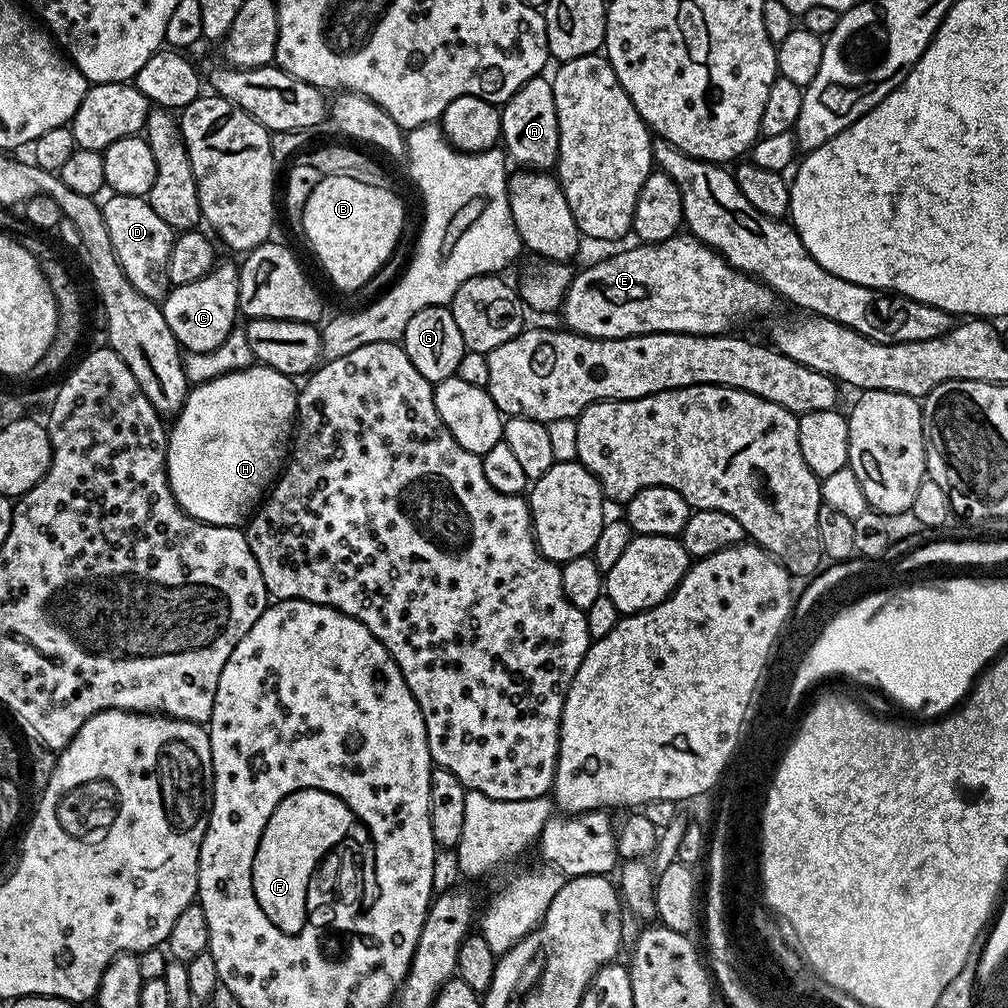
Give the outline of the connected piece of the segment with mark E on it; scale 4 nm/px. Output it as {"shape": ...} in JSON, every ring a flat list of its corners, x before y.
{"shape":[[677,234,668,240,663,240,657,244,645,244,643,242,635,245,637,248,628,248,625,252,620,252,617,256,608,256,605,260,600,260,597,264,592,264,589,268,584,268,575,273,572,277,572,285,564,299,562,315,564,315,563,327,569,332,577,332,583,336,593,336,603,340,613,340,614,338,626,338,627,336,645,336,647,332,684,332,687,336,722,336,729,331,731,324,744,324,747,320,756,320,759,316,764,316,767,312,772,312,778,303,778,297,771,288,767,288,762,281,747,276,734,266,726,262,726,258,714,251,709,244,704,244,691,234]]}

